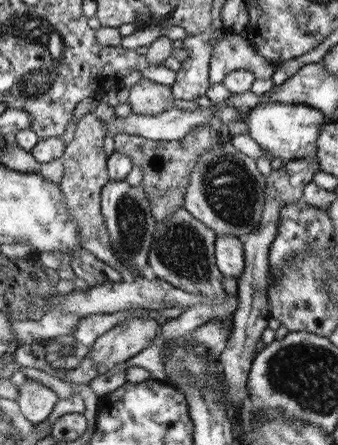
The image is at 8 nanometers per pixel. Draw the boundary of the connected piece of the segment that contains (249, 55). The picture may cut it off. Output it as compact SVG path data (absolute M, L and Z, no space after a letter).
M224 32L211 50L208 63L210 85L221 83L226 73L237 69L250 71L254 79L267 79L275 66L259 55L247 38Z

